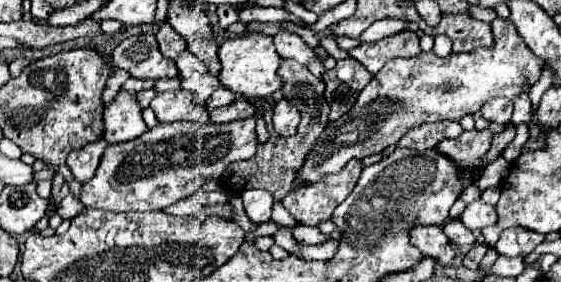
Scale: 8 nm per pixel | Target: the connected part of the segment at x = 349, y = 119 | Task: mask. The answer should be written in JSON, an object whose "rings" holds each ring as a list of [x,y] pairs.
{"rings":[[[495,18],[491,22],[495,46],[493,48],[477,48],[469,54],[449,54],[447,58],[439,58],[433,52],[421,52],[413,58],[395,58],[389,60],[381,72],[377,72],[371,82],[359,92],[357,102],[353,108],[343,114],[339,120],[329,124],[321,138],[317,140],[315,150],[309,152],[303,168],[299,170],[299,178],[303,182],[317,182],[327,172],[337,172],[345,162],[351,158],[365,158],[369,154],[379,154],[383,148],[397,144],[411,128],[427,124],[427,122],[441,122],[441,120],[461,120],[467,114],[475,114],[487,100],[491,98],[507,98],[515,100],[521,94],[529,94],[531,86],[539,80],[545,60],[535,56],[517,34],[517,28],[507,18]]]}

